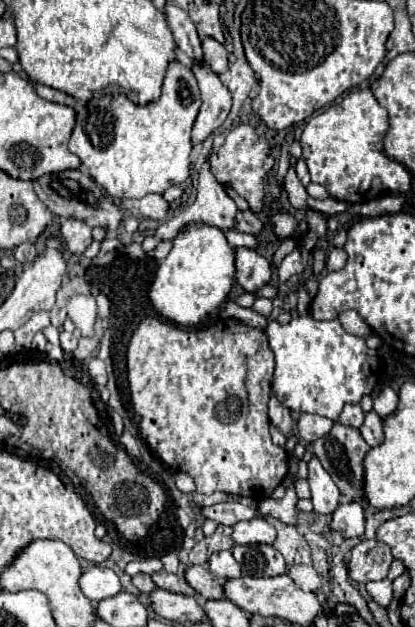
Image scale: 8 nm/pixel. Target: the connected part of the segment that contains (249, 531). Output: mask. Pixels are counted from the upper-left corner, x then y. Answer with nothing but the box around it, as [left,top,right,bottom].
[233,517,275,543]

